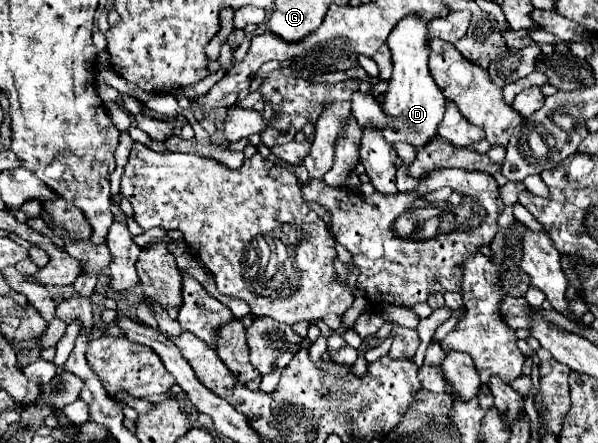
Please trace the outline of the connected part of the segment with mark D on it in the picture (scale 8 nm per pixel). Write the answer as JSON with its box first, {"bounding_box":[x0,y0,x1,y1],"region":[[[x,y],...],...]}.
{"bounding_box":[380,16,446,146],"region":[[[414,16],[400,20],[388,36],[388,48],[392,52],[394,70],[388,80],[388,90],[382,94],[380,106],[392,122],[382,128],[382,134],[390,144],[406,142],[412,146],[424,146],[438,134],[436,128],[446,110],[446,100],[428,72],[428,34],[424,20],[414,20]]]}

